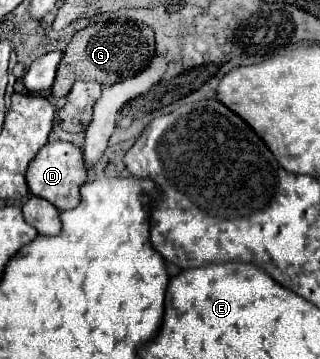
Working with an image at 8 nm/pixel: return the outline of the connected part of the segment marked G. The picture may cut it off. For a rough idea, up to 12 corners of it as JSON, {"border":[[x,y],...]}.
{"border":[[89,24],[67,44],[53,96],[111,86],[155,56],[149,26]]}

